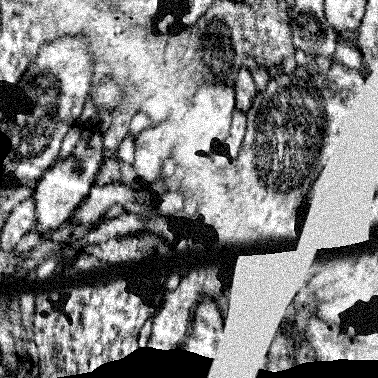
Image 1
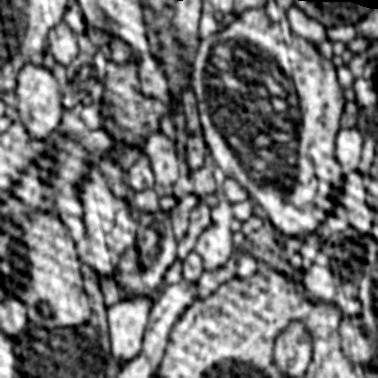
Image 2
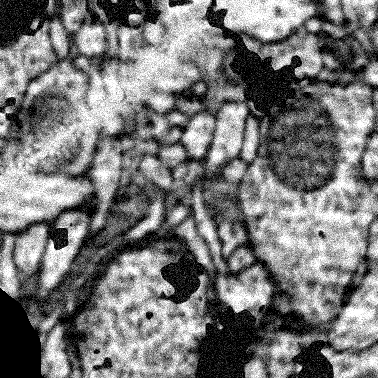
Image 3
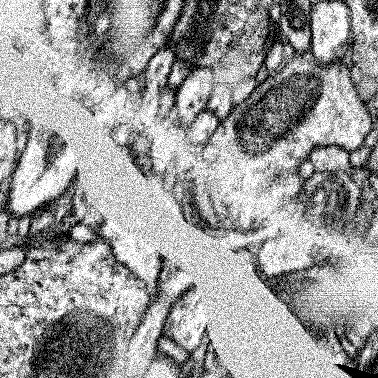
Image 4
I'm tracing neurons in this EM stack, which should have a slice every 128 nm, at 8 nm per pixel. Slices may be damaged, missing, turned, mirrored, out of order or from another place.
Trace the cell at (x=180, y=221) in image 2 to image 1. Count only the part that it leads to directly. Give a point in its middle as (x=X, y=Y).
(x=153, y=146)

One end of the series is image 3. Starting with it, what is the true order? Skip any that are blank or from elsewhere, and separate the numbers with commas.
3, 1, 4, 2

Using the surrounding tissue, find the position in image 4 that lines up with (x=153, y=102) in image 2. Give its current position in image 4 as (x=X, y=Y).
(x=221, y=23)

